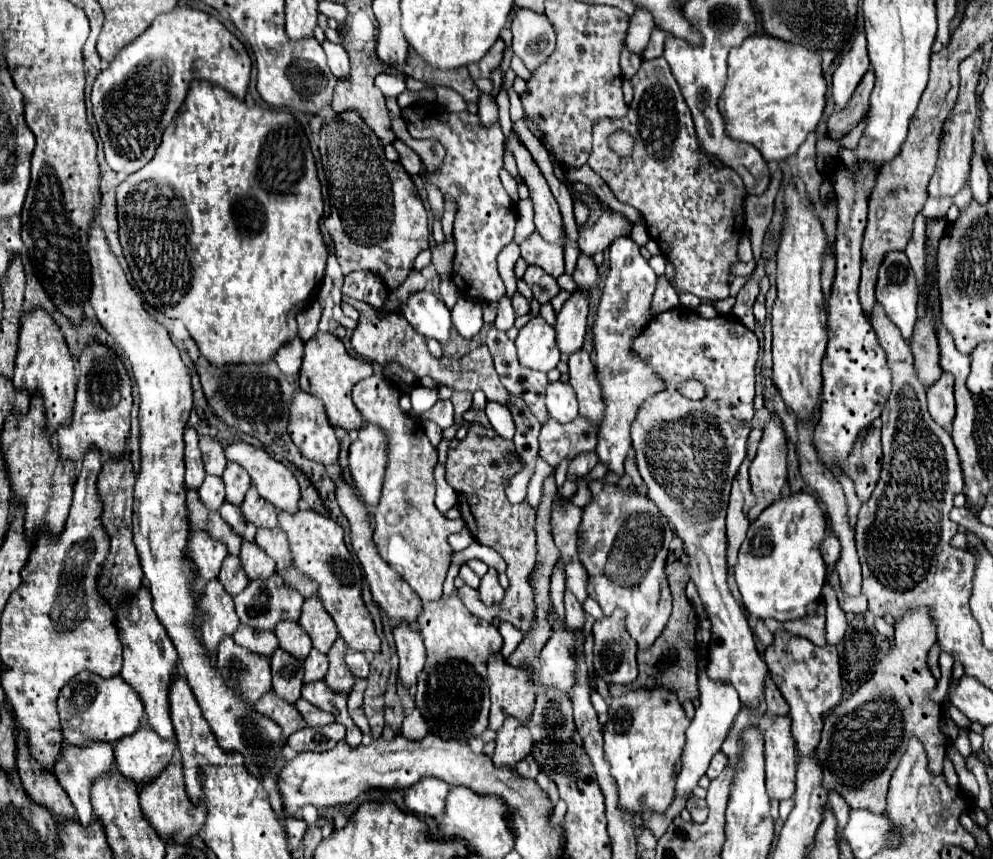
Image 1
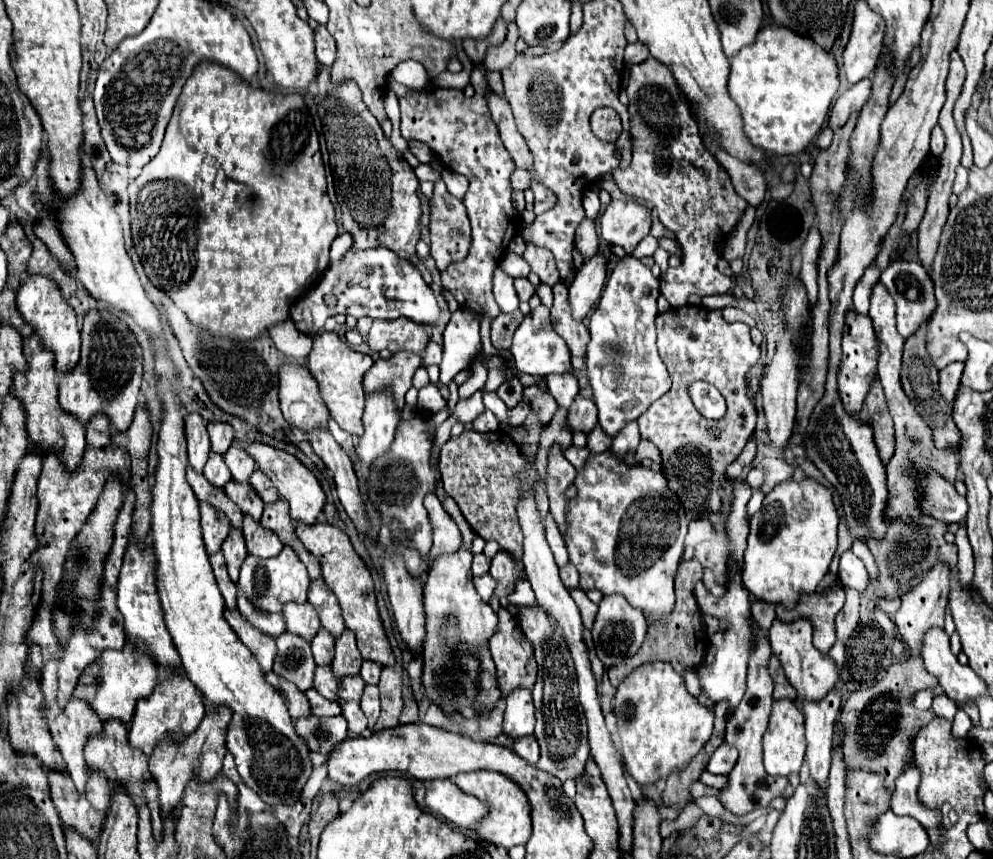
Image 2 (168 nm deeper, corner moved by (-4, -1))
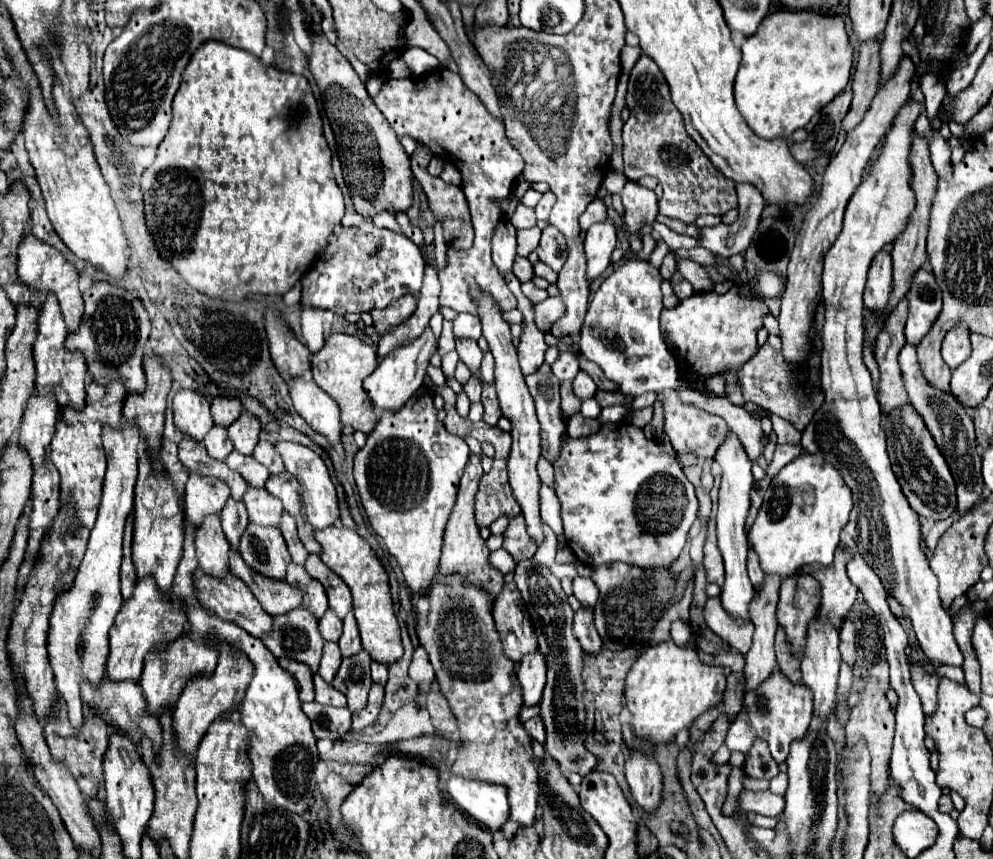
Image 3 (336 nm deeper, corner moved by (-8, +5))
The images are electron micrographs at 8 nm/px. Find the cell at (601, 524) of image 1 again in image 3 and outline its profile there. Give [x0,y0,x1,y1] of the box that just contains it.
[555,421,697,569]

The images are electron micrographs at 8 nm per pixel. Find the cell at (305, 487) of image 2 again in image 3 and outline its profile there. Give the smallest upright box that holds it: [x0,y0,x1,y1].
[275,441,339,529]

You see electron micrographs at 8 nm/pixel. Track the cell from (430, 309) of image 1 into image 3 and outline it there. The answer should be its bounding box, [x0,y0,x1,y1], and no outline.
[301,219,425,315]

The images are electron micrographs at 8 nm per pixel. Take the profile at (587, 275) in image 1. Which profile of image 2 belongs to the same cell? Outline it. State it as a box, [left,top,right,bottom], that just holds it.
[575,219,599,259]

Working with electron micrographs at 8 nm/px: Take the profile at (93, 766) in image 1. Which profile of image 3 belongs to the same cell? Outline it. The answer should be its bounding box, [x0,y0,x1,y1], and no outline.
[47,423,139,731]

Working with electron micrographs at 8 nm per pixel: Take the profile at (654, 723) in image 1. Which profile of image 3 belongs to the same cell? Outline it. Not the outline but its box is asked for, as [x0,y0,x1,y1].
[625,641,725,745]

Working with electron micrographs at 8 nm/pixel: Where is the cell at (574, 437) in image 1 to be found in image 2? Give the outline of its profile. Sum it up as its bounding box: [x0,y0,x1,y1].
[567,395,597,433]

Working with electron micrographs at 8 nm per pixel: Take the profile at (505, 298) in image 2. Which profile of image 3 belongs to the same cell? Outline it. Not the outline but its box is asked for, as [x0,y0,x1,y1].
[493,221,515,279]

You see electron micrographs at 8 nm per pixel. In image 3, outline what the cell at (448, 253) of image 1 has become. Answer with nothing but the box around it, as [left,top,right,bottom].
[410,144,473,249]

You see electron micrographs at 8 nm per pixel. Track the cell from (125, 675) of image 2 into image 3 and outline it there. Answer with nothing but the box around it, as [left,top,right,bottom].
[107,579,187,683]

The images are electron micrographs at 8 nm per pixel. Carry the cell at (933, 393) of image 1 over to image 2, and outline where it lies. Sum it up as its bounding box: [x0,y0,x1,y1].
[939,363,963,403]

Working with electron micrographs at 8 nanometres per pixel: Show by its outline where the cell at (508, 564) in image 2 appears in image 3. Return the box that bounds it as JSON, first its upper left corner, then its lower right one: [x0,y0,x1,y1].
[503,515,537,563]

